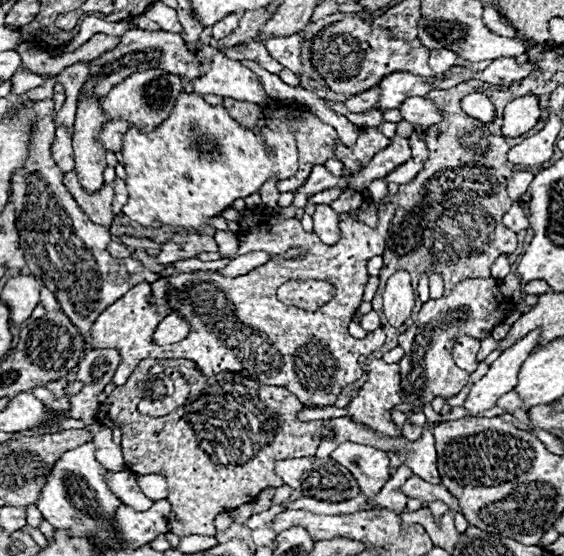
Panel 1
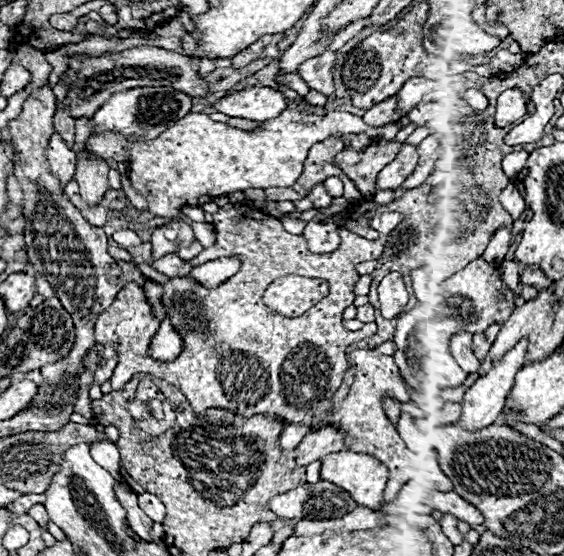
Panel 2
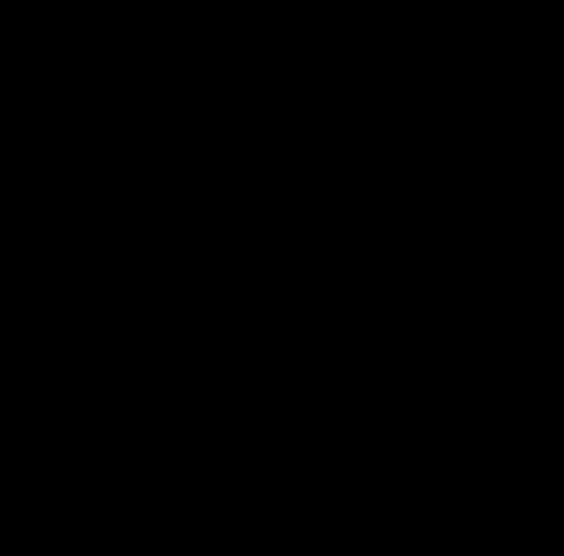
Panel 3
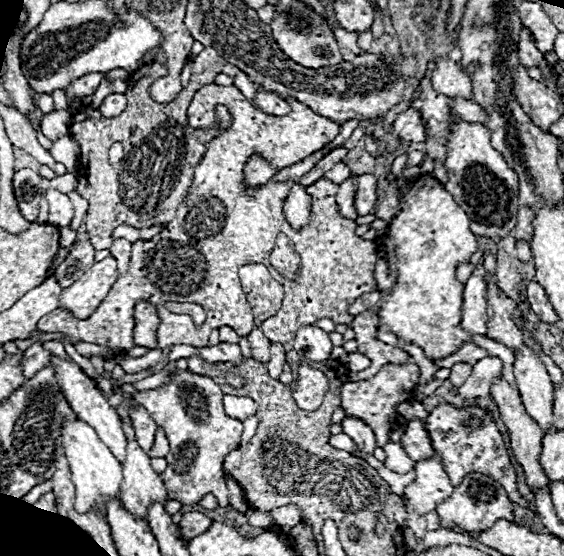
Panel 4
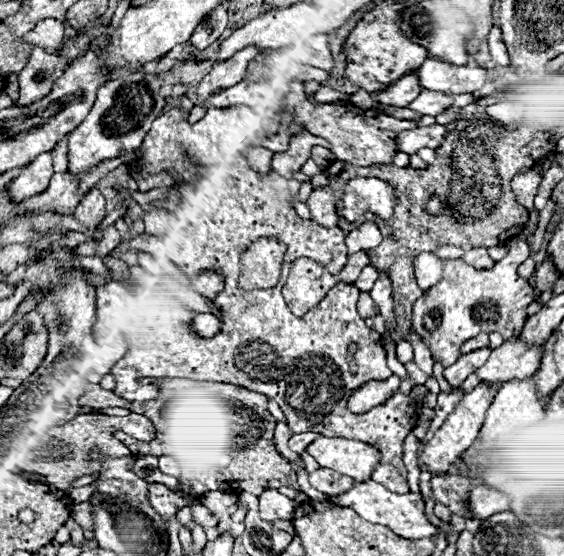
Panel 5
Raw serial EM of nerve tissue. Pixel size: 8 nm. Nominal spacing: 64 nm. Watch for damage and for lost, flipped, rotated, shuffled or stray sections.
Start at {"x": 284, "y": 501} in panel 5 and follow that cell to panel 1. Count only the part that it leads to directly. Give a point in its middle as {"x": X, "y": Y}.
{"x": 265, "y": 537}

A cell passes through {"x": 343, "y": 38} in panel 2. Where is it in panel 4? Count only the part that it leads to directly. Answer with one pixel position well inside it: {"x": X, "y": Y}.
{"x": 427, "y": 236}

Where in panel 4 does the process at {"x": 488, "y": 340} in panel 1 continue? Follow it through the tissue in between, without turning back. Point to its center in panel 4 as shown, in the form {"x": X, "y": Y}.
{"x": 160, "y": 446}

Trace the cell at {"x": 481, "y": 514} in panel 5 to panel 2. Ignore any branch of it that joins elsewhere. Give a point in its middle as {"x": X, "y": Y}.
{"x": 450, "y": 504}

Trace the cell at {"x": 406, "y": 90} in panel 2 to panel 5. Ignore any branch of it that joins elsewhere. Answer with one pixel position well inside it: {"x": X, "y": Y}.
{"x": 442, "y": 77}

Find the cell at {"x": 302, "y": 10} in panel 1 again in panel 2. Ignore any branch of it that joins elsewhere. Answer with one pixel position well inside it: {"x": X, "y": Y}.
{"x": 307, "y": 46}

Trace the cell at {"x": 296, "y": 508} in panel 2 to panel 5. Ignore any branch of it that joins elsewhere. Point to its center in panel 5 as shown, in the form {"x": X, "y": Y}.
{"x": 327, "y": 480}

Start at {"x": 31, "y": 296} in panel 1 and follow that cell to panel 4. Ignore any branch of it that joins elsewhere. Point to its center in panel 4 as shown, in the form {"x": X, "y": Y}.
{"x": 352, "y": 14}

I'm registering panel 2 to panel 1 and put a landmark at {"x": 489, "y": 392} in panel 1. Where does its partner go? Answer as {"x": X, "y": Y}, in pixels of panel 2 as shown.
{"x": 492, "y": 395}

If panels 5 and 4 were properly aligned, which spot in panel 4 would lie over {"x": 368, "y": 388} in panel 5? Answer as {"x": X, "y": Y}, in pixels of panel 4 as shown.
{"x": 156, "y": 317}

